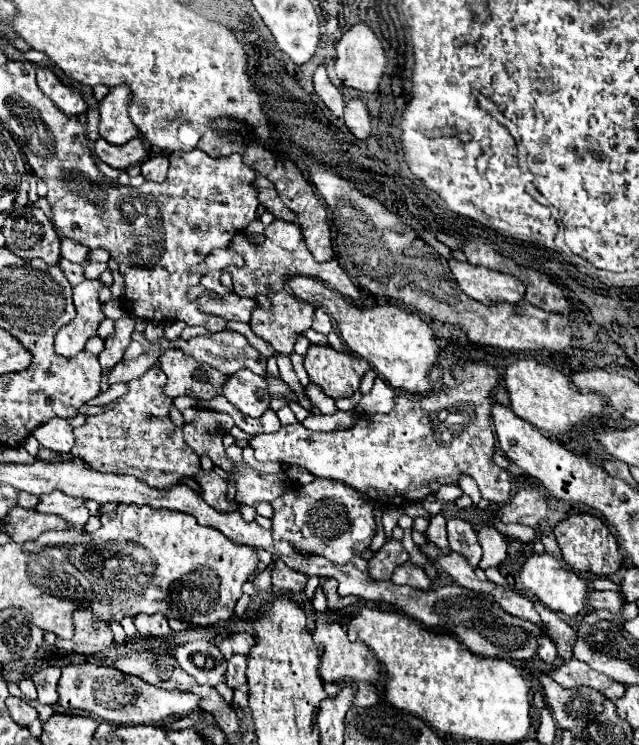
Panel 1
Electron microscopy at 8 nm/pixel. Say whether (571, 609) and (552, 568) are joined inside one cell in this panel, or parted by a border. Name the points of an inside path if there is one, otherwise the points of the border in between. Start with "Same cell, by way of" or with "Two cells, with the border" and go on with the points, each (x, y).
Same cell, by way of (557, 588)

